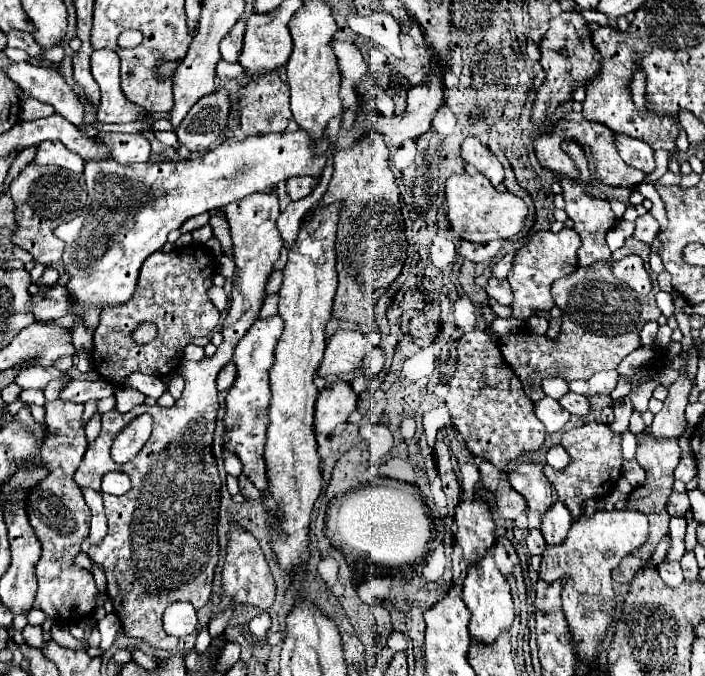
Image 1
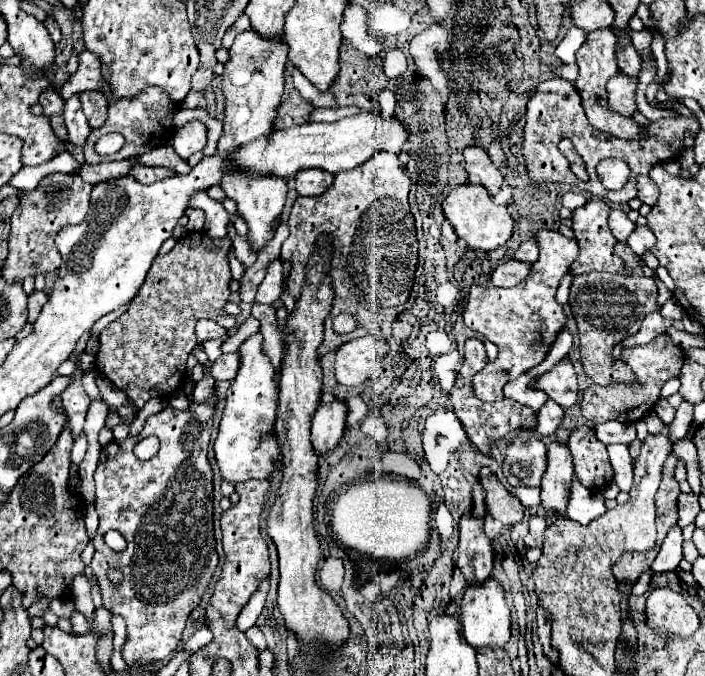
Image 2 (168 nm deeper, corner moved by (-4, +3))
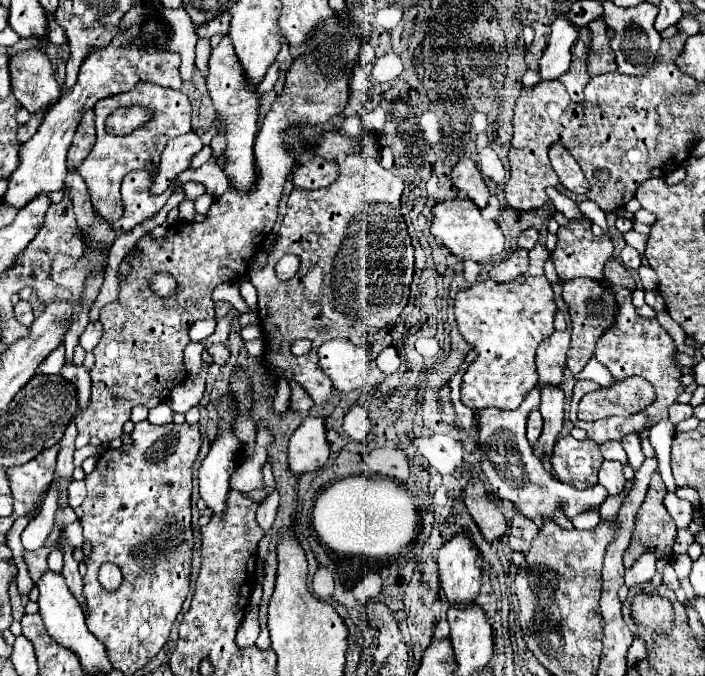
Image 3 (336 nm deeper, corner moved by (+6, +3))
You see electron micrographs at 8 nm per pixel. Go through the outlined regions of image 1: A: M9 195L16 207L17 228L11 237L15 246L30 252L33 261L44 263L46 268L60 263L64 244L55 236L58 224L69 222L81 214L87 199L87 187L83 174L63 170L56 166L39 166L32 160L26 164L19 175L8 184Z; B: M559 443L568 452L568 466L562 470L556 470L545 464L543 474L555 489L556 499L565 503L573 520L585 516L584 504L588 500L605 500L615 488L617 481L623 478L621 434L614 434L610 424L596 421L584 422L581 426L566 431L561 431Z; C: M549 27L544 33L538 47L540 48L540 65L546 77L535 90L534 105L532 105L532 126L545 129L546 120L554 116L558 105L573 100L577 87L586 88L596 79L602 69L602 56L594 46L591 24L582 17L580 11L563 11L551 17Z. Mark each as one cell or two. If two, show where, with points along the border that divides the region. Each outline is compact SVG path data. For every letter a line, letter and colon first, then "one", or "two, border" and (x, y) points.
A: one
B: one
C: one

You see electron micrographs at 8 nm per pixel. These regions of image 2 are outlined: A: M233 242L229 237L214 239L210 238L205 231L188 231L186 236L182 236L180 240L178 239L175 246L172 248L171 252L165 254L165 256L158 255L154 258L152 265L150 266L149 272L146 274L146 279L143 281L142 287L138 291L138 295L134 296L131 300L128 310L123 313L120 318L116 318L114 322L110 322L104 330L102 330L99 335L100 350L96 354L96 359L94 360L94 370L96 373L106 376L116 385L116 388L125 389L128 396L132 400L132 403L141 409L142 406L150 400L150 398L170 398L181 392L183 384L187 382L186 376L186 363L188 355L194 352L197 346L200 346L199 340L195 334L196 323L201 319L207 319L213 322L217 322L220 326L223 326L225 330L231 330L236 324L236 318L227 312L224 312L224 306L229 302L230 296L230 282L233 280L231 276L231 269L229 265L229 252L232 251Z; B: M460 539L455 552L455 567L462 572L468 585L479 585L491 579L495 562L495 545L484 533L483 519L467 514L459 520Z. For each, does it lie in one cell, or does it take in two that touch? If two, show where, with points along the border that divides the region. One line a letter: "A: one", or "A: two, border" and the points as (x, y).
A: one
B: one

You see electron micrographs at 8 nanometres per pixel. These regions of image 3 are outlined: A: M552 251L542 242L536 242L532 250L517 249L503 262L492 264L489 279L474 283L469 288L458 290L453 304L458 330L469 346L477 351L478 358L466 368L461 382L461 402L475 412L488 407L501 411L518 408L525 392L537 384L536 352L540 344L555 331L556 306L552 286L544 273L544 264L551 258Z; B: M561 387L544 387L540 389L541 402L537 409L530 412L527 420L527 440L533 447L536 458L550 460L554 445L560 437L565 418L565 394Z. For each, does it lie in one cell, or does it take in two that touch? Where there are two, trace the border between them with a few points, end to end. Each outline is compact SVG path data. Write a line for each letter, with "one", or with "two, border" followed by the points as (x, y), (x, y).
A: two, border (529, 251), (528, 267), (522, 274), (511, 281), (503, 283), (489, 279)
B: two, border (538, 408), (542, 418), (542, 429), (533, 447)

